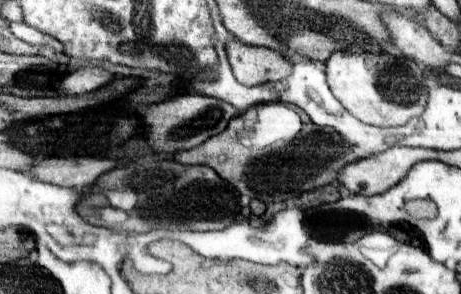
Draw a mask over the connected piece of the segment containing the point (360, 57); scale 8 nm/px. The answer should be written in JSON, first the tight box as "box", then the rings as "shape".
{"box":[327,52,427,126],"shape":[[[335,52],[327,60],[327,82],[335,98],[361,122],[371,126],[403,126],[411,118],[423,114],[427,104],[427,88],[423,70],[405,58],[393,56],[391,68],[391,54],[341,54]]]}

